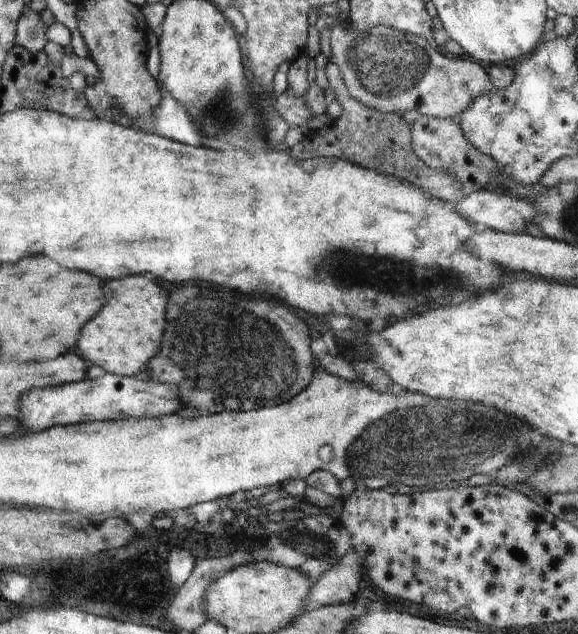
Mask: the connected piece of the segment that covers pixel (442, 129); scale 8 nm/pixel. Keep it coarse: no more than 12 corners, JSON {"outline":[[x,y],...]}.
{"outline":[[421,116],[415,155],[452,173],[463,197],[489,188],[533,198],[545,188],[509,181],[465,139],[459,122]]}

